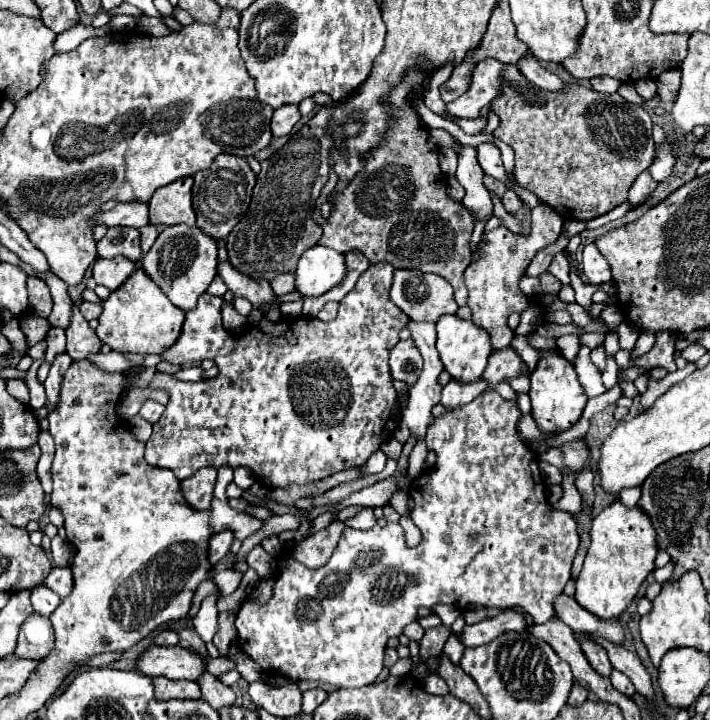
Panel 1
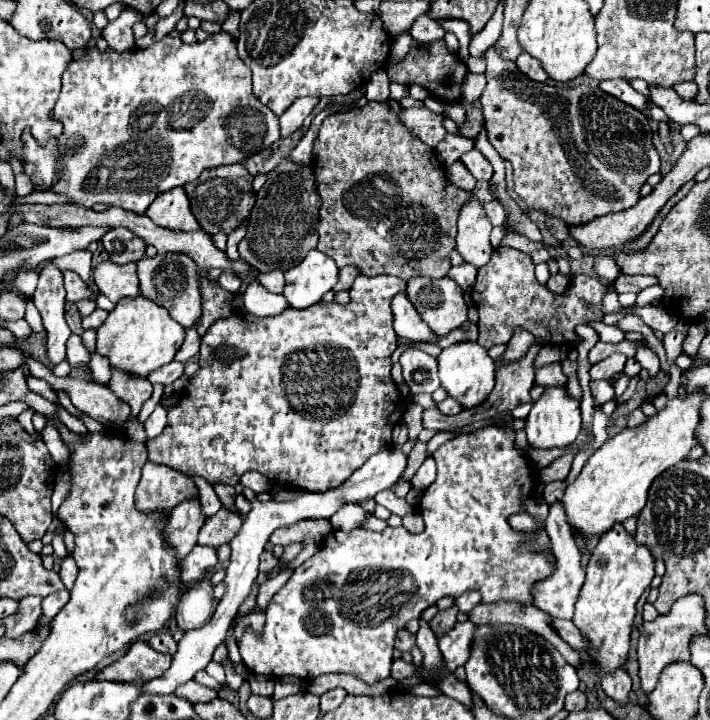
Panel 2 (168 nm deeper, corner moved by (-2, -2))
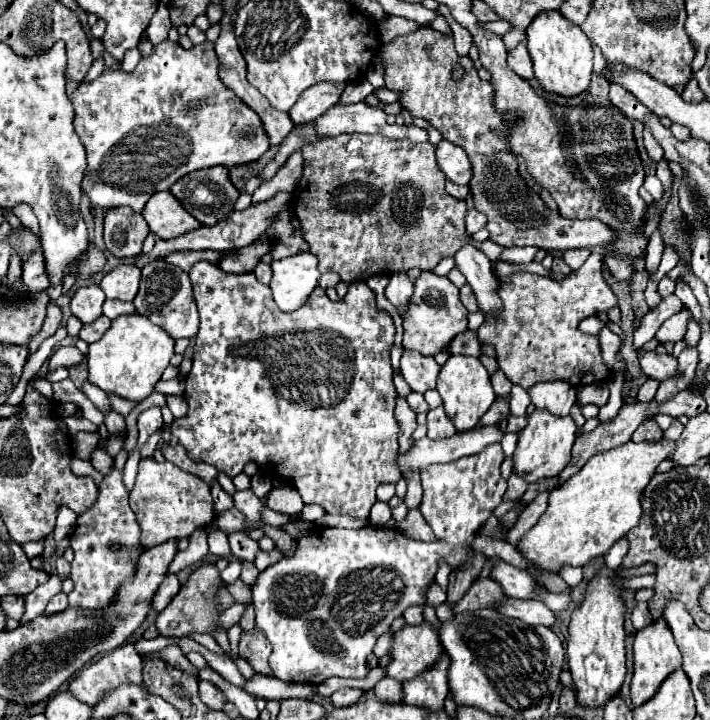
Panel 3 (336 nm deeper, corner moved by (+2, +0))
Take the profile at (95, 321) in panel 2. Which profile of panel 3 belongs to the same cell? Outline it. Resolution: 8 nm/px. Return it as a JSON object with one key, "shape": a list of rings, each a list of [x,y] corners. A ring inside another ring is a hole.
{"shape":[[[99,316],[95,322],[91,322],[91,324],[83,324],[83,328],[81,328],[81,332],[79,332],[79,338],[81,340],[85,340],[85,342],[95,342],[95,340],[99,340],[101,336],[103,336],[103,332],[109,328],[109,318],[107,316]]]}

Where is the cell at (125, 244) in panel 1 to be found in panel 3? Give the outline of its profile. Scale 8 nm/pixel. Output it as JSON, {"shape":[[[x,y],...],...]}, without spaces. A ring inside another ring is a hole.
{"shape":[[[109,208],[105,212],[105,248],[117,258],[131,258],[141,254],[143,240],[149,234],[149,226],[141,214],[131,208]]]}

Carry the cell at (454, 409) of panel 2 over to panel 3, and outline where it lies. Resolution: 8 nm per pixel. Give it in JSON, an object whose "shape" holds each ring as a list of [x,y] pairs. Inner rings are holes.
{"shape":[[[443,406],[429,410],[429,414],[427,414],[427,436],[431,440],[441,440],[441,438],[453,436],[455,432],[457,430],[451,424],[451,418],[445,414]]]}

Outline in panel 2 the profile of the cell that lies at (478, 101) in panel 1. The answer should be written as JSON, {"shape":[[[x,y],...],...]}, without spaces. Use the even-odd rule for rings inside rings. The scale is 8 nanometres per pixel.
{"shape":[[[405,108],[399,112],[399,122],[403,122],[403,126],[407,126],[415,138],[431,148],[435,148],[447,134],[441,120],[441,114],[433,114],[427,108]]]}

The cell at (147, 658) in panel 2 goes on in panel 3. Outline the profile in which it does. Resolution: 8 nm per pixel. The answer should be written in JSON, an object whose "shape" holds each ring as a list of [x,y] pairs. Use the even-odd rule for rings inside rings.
{"shape":[[[123,644],[83,668],[69,684],[69,692],[87,704],[95,704],[121,684],[143,684],[143,658],[133,644]]]}

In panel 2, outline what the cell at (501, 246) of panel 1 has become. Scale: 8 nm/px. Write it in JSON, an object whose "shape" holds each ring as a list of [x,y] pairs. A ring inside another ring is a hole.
{"shape":[[[505,246],[497,248],[493,252],[489,264],[479,270],[477,282],[473,286],[473,302],[475,302],[477,312],[479,312],[479,340],[477,342],[483,348],[491,348],[495,344],[507,344],[511,340],[515,328],[523,328],[523,330],[531,332],[535,336],[535,340],[541,344],[575,344],[575,340],[577,340],[575,326],[577,324],[599,322],[605,316],[603,296],[607,292],[607,286],[597,276],[574,275],[567,290],[563,294],[555,294],[545,284],[537,282],[533,270],[535,270],[535,264],[533,264],[529,254],[519,252],[515,248],[505,248]]]}

